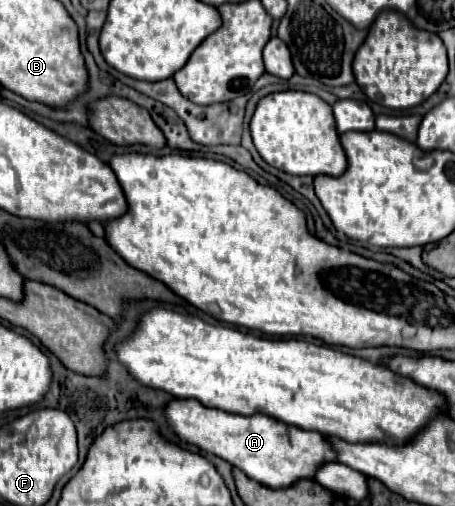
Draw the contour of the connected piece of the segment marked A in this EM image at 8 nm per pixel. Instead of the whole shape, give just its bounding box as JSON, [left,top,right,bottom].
[164,398,336,488]

